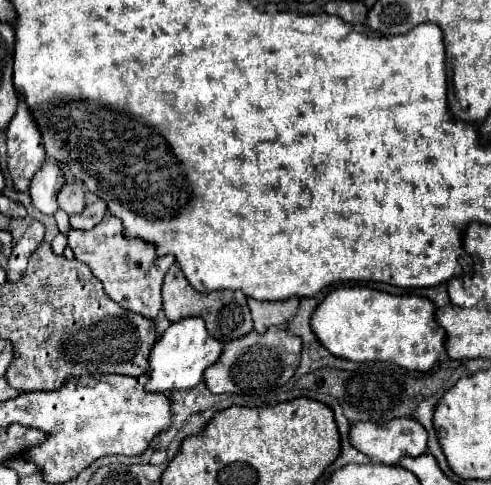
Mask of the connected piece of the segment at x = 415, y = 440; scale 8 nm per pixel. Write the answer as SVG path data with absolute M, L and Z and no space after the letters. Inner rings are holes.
M396 418L386 424L376 422L356 422L350 428L350 444L358 448L358 452L366 454L370 460L380 464L396 464L400 456L420 456L426 452L426 440L428 434L422 428L422 424L414 418Z

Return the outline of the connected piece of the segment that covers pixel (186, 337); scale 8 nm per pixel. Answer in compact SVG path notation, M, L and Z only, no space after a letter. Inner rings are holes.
M184 318L180 322L170 324L164 334L156 340L154 348L150 350L150 380L146 382L148 392L162 392L168 394L172 390L190 390L198 382L202 382L204 370L212 366L222 354L222 344L212 340L204 328L204 320L200 318Z

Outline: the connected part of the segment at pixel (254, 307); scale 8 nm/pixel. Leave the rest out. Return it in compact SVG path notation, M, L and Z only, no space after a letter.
M248 298L248 306L252 310L254 318L254 330L256 332L266 332L270 326L282 326L292 318L292 312L296 312L298 298L288 298L288 300L270 300L270 302L260 302Z

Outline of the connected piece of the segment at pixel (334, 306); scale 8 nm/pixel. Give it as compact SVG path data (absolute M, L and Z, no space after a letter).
M366 286L334 288L312 312L312 332L338 358L352 362L392 362L406 370L428 372L446 352L446 332L436 326L434 304L420 296L394 296Z

